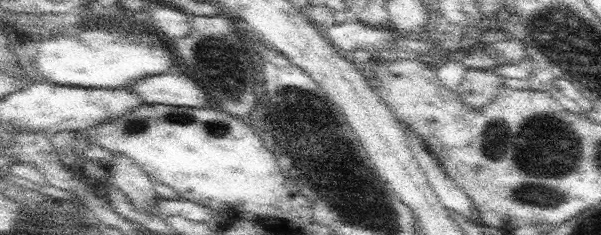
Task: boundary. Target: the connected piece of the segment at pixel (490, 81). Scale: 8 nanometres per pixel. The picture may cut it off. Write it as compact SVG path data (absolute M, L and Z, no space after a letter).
M468 69L463 83L457 88L457 96L463 103L474 109L483 108L497 96L505 80L499 73L490 69Z

